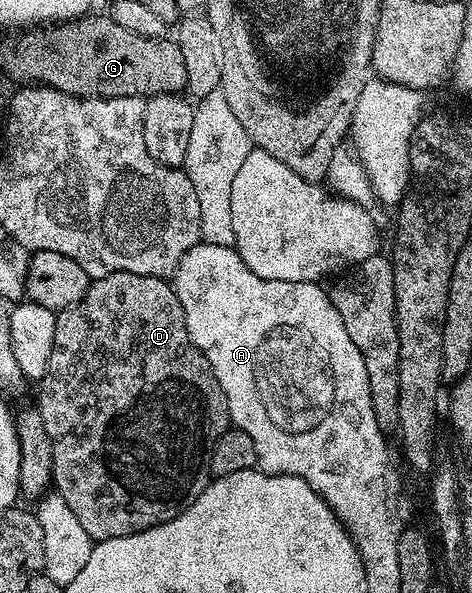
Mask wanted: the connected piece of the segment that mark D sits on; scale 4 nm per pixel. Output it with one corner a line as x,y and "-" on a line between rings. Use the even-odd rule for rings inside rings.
113,273
93,278
84,299
57,314
56,339
52,343
48,371
44,371
37,389
36,407
40,411
40,419
44,419
44,431
48,431
48,439
52,443
53,488
62,496
64,503
68,503
68,508
75,513
76,519
80,519
84,531
88,531
91,541
95,543
148,531
160,523
176,519
176,515
192,507
192,503
200,499
200,495
212,480
212,447
216,447
216,439
220,439
220,435
224,435
226,430
231,428
224,391
220,391
220,383
216,383
216,375
208,359
204,359
196,343
192,343
184,319
184,307
180,307
180,299
174,294
173,284
164,277

